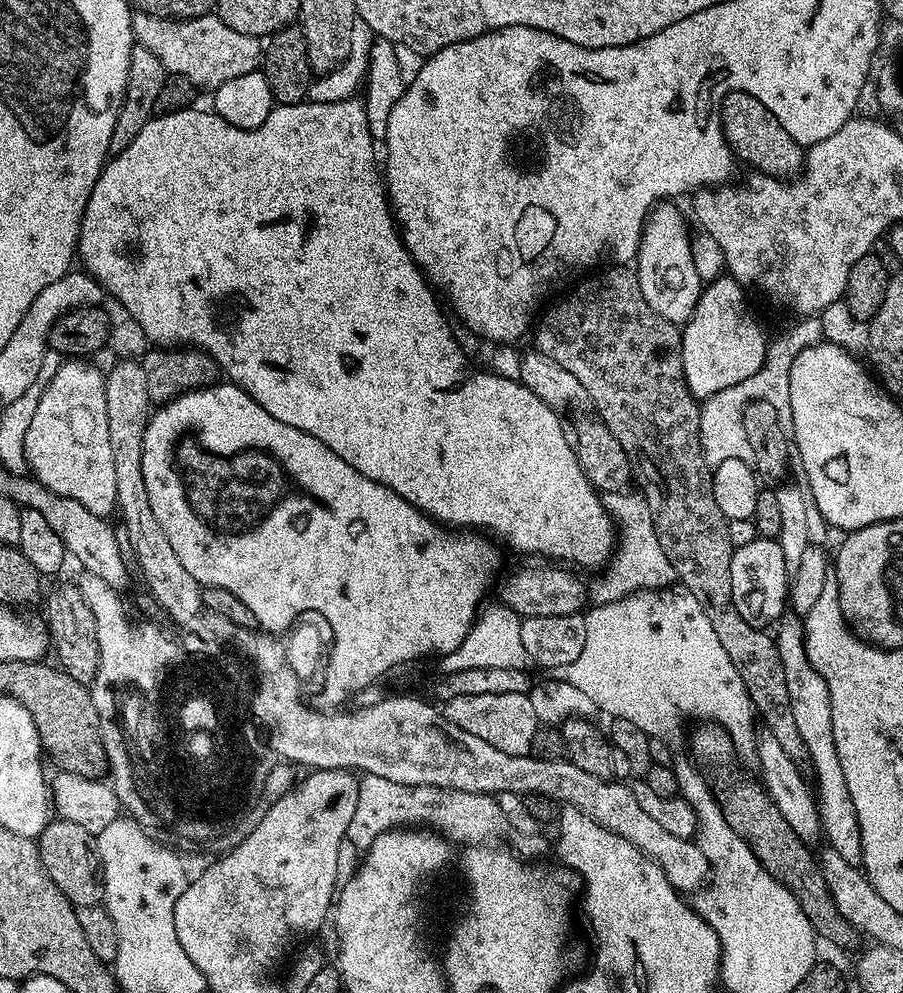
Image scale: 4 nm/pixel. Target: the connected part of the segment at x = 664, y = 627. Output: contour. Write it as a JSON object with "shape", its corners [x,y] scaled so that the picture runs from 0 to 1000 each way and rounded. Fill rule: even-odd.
{"shape":[[[731,590],[723,595],[700,596],[687,604],[676,605],[671,609],[652,611],[647,620],[647,625],[649,626],[649,648],[645,650],[645,659],[640,659],[640,664],[631,667],[631,671],[618,671],[610,674],[610,684],[626,685],[631,687],[631,691],[640,691],[640,695],[645,695],[645,699],[650,699],[653,707],[658,707],[658,711],[666,718],[670,717],[673,723],[702,727],[702,731],[707,731],[717,741],[725,743],[728,746],[730,746],[729,744],[746,744],[752,739],[757,725],[762,725],[767,721],[767,726],[787,727],[804,734],[813,747],[816,758],[821,762],[828,760],[832,762],[837,756],[839,722],[837,714],[833,712],[833,704],[828,698],[828,693],[822,687],[822,679],[817,679],[813,667],[808,667],[808,659],[804,659],[804,655],[800,652],[800,647],[795,647],[795,638],[791,638],[791,630],[786,630],[786,622],[782,622],[782,614],[777,614],[777,610],[773,610],[773,602],[769,602],[769,598],[764,598],[761,592],[756,590],[748,591],[732,592]]]}

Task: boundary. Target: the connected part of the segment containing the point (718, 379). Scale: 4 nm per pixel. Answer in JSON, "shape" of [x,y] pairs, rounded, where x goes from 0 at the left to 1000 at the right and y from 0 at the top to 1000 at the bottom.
{"shape":[[[810,278],[793,279],[781,287],[765,320],[756,327],[753,363],[761,389],[773,403],[784,402],[795,393],[825,384],[838,376],[847,364],[853,342],[831,314],[825,298],[825,291]]]}

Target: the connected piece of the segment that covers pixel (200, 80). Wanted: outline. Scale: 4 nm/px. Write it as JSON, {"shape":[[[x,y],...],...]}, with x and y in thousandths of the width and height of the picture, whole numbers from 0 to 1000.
{"shape":[[[151,14],[146,18],[146,34],[154,47],[166,50],[166,54],[179,62],[183,74],[205,77],[210,84],[229,91],[238,91],[246,83],[255,83],[255,79],[285,72],[290,64],[289,37],[255,30],[255,26],[238,14],[214,20],[185,20]]]}

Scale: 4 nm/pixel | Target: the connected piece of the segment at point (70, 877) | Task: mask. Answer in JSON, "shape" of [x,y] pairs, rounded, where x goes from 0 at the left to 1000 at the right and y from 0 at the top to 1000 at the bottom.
{"shape":[[[62,824],[51,831],[49,838],[42,843],[42,853],[47,872],[51,880],[55,880],[55,888],[60,888],[60,892],[64,892],[69,900],[73,900],[73,904],[82,913],[94,914],[112,909],[109,887],[112,885],[113,875],[102,840],[85,829]]]}

